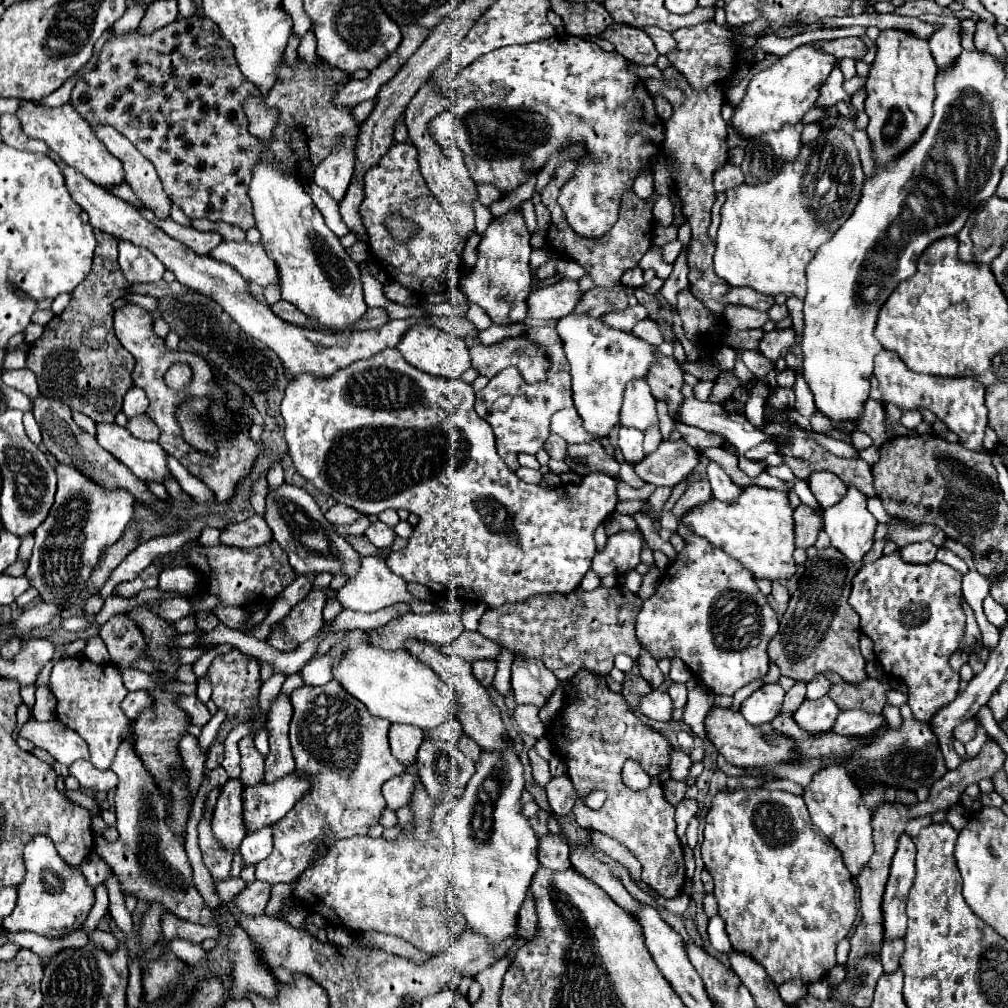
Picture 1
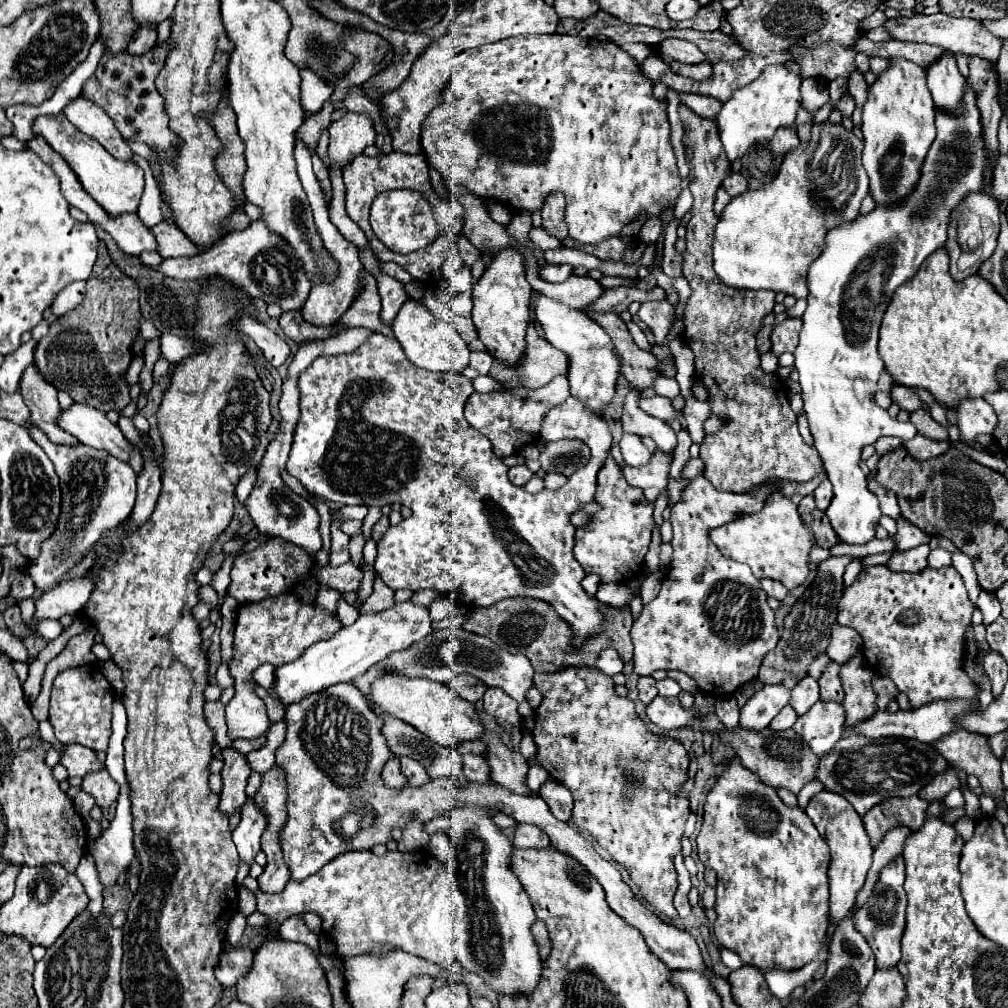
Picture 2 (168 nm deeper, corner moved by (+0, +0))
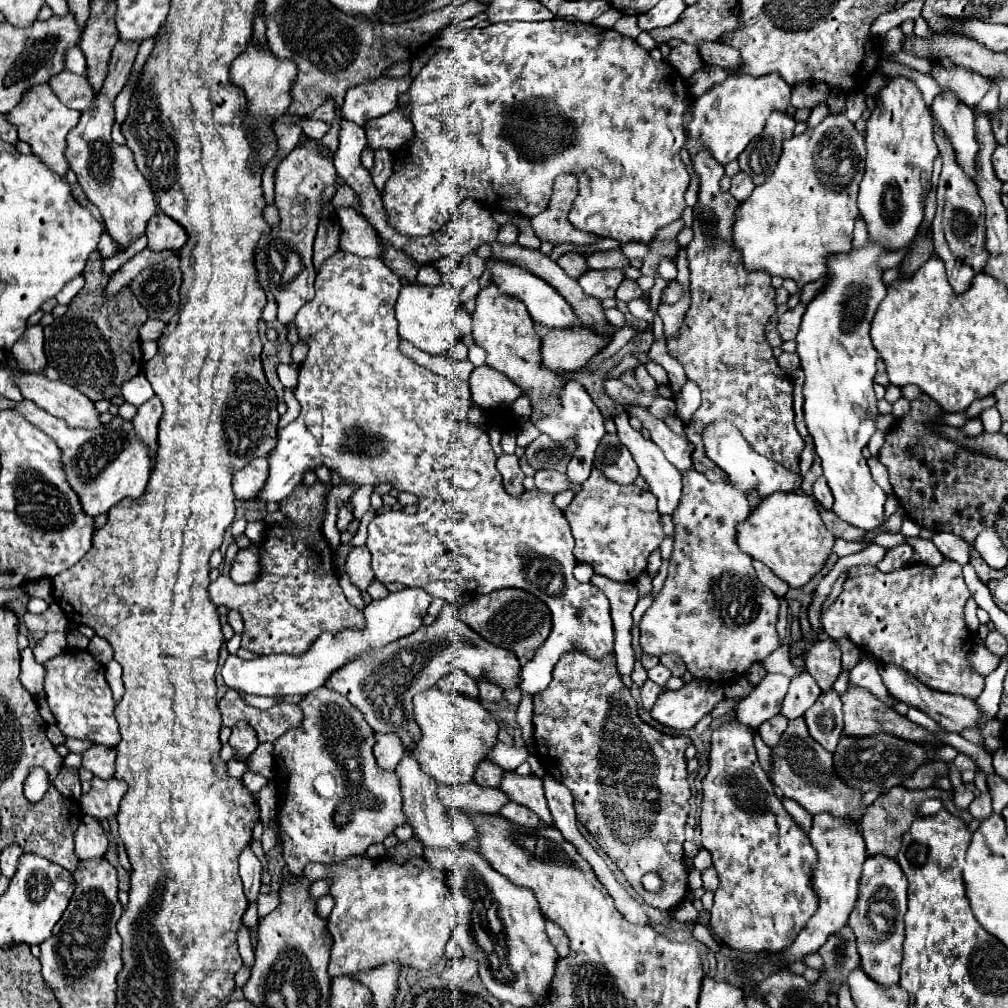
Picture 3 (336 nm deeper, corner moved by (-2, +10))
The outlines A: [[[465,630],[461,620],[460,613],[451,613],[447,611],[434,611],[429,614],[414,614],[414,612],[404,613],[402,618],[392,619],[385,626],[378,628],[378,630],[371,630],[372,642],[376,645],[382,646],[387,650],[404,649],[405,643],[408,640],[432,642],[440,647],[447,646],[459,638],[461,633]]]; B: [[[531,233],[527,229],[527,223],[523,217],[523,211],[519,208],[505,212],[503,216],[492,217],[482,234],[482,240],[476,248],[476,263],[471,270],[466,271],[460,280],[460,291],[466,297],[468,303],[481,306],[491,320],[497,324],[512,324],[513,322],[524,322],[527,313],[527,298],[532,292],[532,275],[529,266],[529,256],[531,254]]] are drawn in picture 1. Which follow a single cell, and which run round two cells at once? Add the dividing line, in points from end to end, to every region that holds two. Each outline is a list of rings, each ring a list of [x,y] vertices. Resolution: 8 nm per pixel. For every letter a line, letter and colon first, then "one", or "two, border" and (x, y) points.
A: one
B: one

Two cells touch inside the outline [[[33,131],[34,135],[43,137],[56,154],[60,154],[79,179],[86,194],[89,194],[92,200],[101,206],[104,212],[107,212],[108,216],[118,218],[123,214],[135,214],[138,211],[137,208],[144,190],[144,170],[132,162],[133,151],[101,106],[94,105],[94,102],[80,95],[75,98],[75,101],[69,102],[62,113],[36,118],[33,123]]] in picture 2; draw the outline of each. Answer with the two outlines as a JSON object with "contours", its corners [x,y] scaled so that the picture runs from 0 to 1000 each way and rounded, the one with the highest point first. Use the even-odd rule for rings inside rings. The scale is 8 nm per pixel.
{"contours":[[[[79,94],[74,100],[68,101],[62,112],[67,121],[80,132],[94,137],[111,155],[123,161],[131,160],[132,150],[100,105],[93,104],[93,101]]],[[[64,113],[39,115],[33,122],[34,134],[39,134],[47,143],[60,153],[78,178],[82,188],[91,198],[100,204],[107,214],[117,216],[122,212],[134,212],[142,192],[143,169],[131,160],[123,161],[111,155],[94,137],[78,130],[67,121]]]]}

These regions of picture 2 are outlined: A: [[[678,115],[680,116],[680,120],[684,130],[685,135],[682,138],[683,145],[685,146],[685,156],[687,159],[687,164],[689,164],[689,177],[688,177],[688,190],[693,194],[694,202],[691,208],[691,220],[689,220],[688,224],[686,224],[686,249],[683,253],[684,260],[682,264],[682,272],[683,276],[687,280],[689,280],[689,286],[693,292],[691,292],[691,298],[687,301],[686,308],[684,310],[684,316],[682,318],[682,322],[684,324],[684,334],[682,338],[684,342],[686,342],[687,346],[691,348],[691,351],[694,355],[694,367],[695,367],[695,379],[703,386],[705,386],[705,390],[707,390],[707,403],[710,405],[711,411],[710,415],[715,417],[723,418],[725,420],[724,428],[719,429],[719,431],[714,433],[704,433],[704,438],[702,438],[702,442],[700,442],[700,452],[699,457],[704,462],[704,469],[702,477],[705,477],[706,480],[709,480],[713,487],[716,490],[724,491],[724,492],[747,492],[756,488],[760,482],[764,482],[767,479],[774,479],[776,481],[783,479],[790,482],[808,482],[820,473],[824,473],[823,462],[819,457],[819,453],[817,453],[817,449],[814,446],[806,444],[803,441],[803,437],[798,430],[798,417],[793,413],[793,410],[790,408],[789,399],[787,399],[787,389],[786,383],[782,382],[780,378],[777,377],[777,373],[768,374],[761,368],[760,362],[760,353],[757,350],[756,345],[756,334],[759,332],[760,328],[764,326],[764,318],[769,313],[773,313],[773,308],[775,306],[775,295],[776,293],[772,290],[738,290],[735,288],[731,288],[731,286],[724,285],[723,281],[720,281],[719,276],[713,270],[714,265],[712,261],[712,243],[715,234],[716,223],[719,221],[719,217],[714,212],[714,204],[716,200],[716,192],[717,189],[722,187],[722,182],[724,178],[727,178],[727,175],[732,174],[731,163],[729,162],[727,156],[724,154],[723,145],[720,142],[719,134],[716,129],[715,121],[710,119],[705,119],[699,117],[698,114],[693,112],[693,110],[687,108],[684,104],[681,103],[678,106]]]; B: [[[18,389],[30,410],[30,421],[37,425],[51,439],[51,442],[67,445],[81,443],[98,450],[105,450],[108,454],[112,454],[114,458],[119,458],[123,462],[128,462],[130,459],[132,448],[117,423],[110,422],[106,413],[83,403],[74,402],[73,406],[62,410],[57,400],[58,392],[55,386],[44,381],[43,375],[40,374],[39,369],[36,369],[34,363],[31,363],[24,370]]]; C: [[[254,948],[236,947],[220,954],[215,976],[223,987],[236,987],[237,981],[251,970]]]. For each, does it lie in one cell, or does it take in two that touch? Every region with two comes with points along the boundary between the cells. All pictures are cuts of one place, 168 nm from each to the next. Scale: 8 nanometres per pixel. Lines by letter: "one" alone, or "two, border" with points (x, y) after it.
A: one
B: two, border (61, 409), (56, 418), (57, 424), (80, 442)
C: one

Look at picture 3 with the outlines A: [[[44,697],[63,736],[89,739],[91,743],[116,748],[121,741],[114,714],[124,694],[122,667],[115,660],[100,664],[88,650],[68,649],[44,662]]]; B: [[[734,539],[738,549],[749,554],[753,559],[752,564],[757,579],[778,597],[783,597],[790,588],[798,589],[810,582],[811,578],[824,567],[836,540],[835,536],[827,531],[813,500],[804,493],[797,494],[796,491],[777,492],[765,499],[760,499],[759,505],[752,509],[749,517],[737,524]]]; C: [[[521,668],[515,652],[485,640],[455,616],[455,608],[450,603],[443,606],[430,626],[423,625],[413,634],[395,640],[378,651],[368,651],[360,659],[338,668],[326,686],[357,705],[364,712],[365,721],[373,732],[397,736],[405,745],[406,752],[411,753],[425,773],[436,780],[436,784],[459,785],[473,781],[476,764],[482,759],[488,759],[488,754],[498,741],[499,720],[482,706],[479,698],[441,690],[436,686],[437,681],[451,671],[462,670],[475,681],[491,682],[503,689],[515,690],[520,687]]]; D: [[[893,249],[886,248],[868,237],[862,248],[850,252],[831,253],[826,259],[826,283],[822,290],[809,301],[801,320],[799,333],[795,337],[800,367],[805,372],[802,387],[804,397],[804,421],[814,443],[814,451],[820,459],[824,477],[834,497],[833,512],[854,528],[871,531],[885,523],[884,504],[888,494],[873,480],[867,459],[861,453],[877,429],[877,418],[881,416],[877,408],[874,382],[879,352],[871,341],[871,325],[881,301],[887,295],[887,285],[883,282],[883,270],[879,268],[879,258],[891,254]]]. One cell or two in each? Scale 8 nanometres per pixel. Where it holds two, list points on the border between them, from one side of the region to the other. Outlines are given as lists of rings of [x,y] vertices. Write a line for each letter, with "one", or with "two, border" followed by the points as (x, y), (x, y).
A: two, border (105, 665), (104, 676), (111, 690), (111, 697), (115, 705)
B: two, border (753, 561), (756, 559), (764, 563), (790, 587)
C: two, border (435, 685), (433, 684), (423, 689), (411, 701), (413, 717), (422, 737), (411, 754)
D: one

